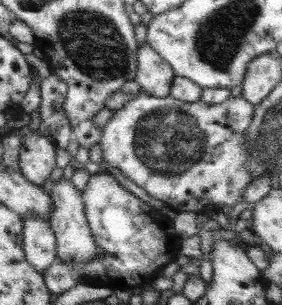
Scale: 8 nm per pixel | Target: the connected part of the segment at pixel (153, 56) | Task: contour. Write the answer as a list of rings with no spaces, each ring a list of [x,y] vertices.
[[[148,41],[140,46],[140,71],[137,80],[143,85],[144,92],[151,96],[167,98],[172,95],[176,69]]]

